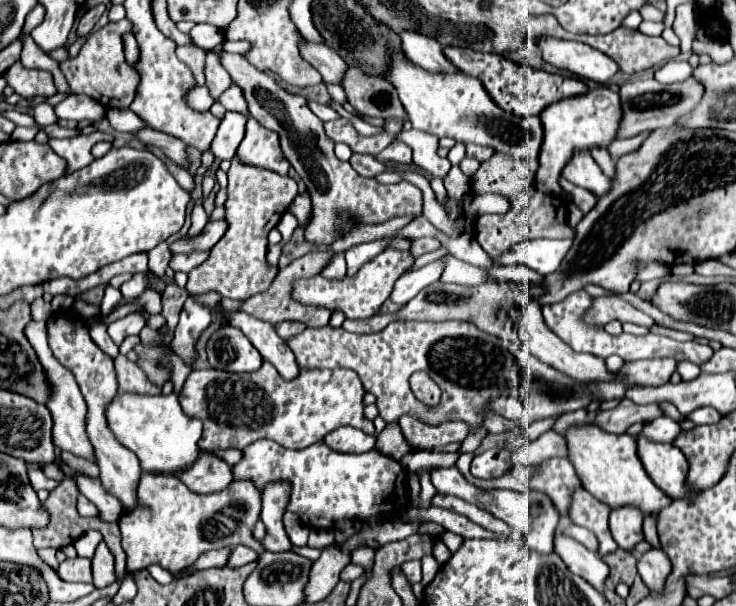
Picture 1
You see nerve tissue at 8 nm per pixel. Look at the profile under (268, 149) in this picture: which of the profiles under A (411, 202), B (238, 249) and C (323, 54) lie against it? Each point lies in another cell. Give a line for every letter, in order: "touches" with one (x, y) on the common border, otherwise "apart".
A: touches (275, 133)
B: touches (260, 167)
C: apart

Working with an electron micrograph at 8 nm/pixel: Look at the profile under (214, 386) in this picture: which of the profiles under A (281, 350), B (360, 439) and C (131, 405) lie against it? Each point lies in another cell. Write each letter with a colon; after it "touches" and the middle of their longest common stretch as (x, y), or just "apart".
A: touches (281, 374)
B: touches (350, 426)
C: touches (195, 417)

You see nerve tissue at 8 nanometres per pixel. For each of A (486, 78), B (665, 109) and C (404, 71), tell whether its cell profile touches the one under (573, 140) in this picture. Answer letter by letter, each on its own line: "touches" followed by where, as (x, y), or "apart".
A: touches (563, 98)
B: touches (622, 114)
C: touches (542, 137)

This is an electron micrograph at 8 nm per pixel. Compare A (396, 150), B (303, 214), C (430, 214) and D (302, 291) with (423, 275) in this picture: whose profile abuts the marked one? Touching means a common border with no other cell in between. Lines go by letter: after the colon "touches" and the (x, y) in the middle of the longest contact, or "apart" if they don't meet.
A: apart
B: apart
C: apart
D: touches (395, 282)

